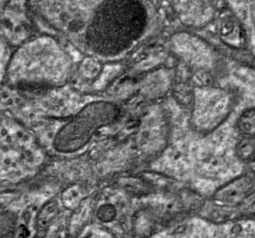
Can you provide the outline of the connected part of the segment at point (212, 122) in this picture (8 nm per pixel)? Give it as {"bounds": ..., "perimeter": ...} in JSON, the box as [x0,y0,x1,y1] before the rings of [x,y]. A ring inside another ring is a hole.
{"bounds":[191,85,234,132],"perimeter":[[[217,85],[195,86],[193,93],[191,125],[199,132],[210,132],[228,116],[234,95]]]}

